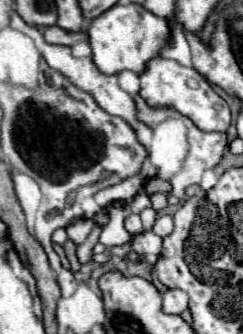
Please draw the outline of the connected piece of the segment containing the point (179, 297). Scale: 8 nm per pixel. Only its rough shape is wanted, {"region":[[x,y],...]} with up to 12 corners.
{"region":[[182,289],[162,295],[164,313],[180,315],[188,309],[188,295]]}

